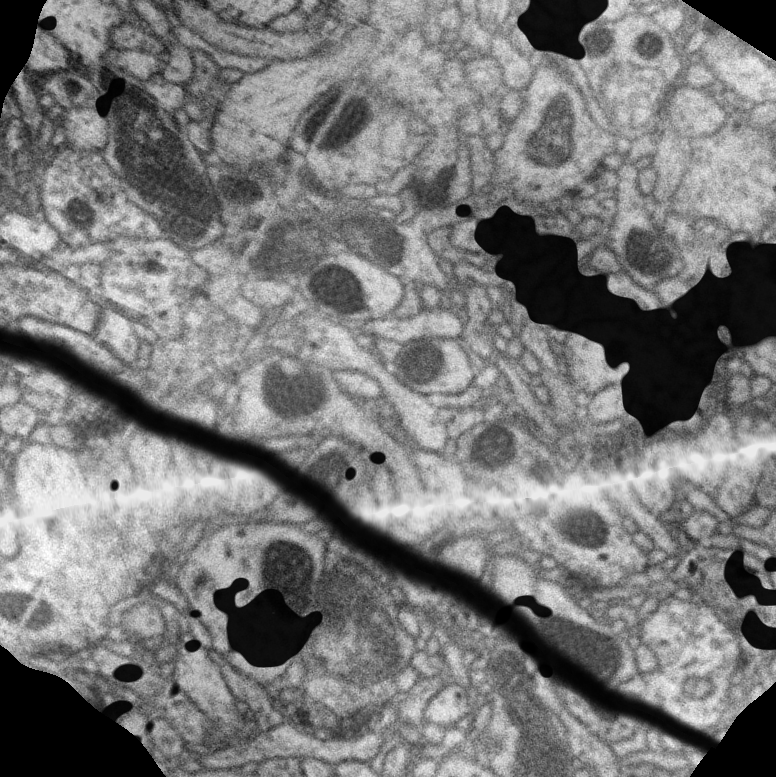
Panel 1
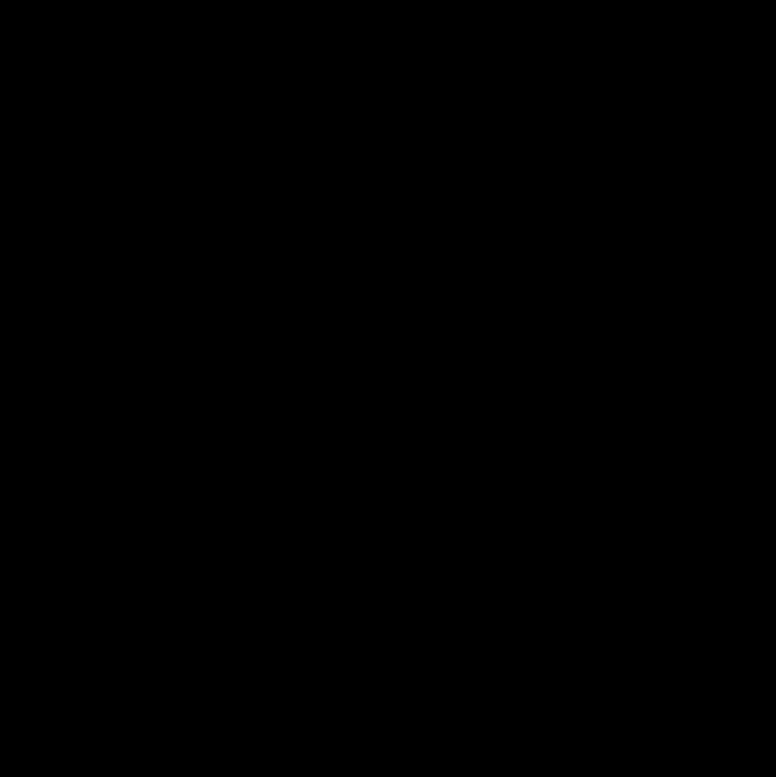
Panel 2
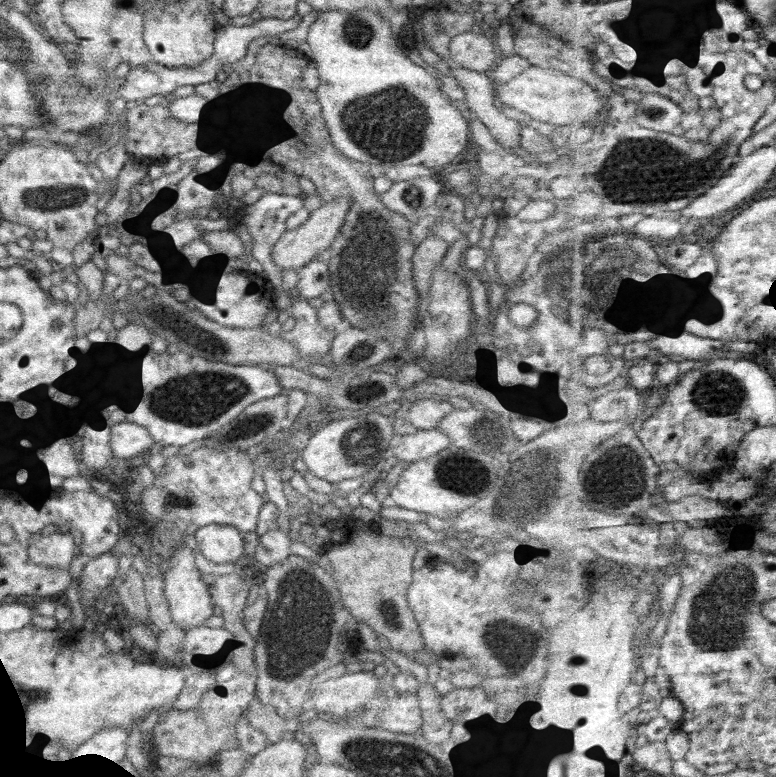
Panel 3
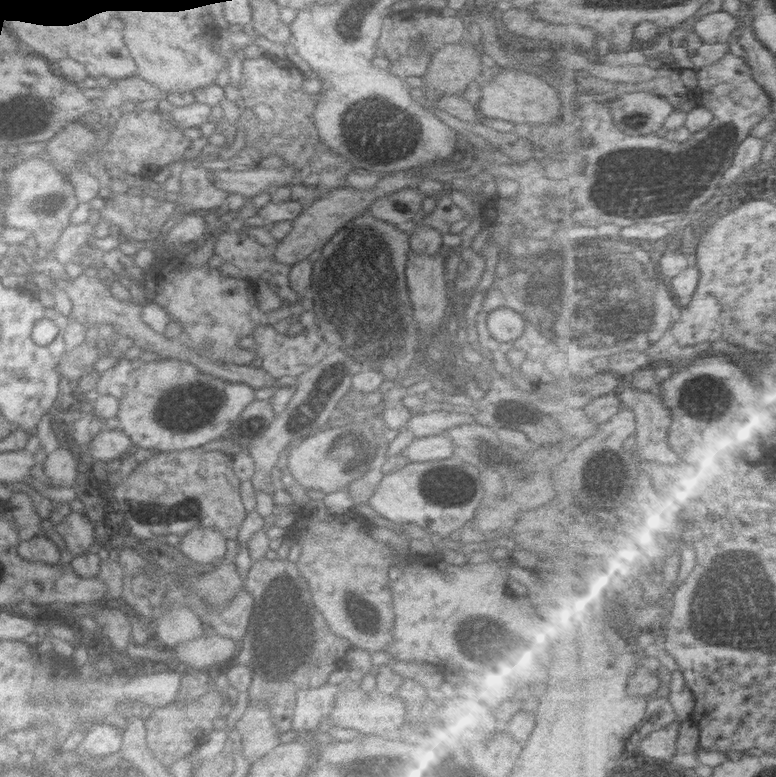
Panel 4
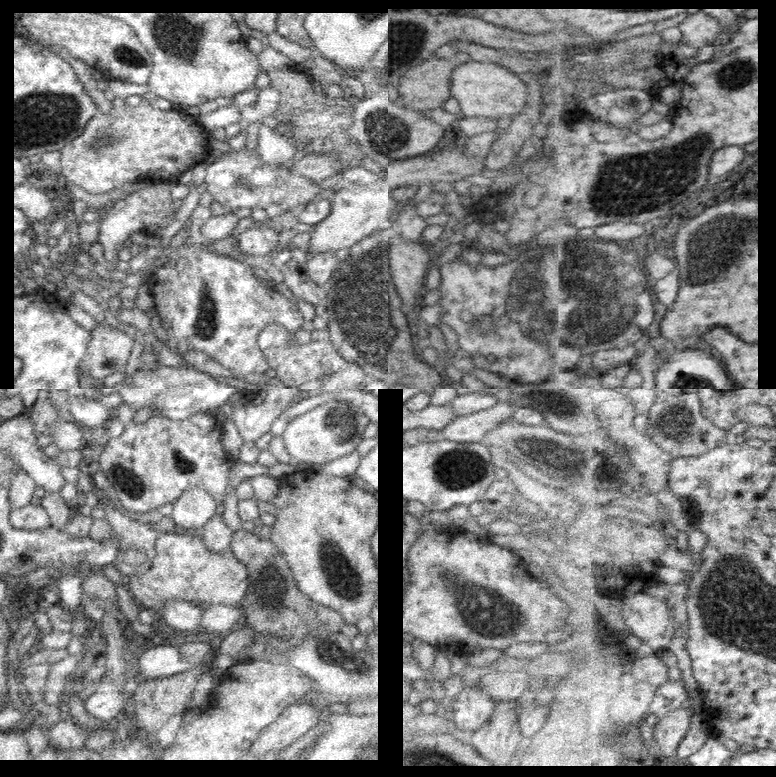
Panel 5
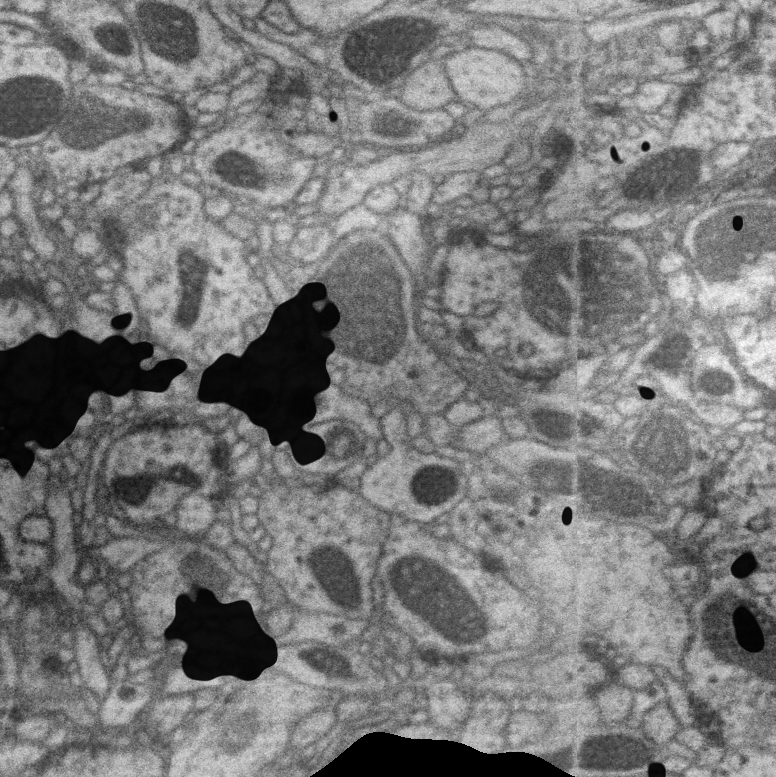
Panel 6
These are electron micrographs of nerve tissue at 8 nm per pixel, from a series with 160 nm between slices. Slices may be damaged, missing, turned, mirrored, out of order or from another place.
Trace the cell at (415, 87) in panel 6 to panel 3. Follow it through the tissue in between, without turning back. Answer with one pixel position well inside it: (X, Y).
(474, 51)

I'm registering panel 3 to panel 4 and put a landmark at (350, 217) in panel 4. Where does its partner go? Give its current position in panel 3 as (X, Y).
(358, 208)

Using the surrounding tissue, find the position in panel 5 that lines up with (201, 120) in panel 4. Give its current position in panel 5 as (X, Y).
(223, 124)

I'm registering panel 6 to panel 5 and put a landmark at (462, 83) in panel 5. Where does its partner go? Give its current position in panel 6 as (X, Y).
(481, 75)

